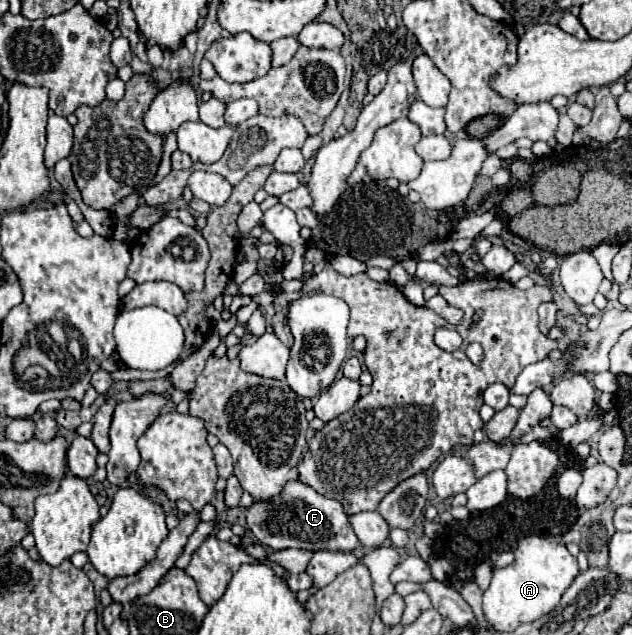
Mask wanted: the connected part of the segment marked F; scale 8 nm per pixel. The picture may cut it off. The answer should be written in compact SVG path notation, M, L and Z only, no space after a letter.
M301 480L289 482L285 490L271 500L255 502L247 510L247 526L261 544L273 550L303 548L311 552L317 550L353 552L361 546L349 524L349 516L341 508L341 502L317 494L313 488L301 484Z

